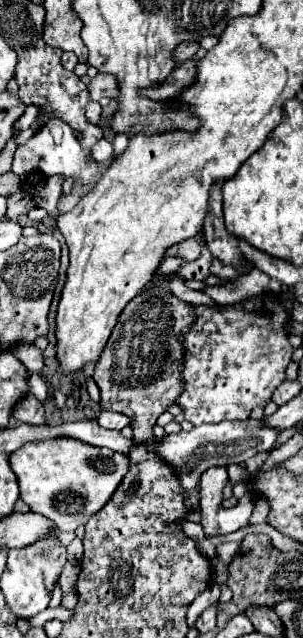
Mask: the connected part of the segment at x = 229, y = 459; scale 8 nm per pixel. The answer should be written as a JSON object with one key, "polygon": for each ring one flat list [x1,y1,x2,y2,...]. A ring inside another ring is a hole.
{"polygon":[[222,421,216,425,200,425,192,431,180,431,174,435,164,435,162,439,154,437,154,445,158,455,174,467,174,475,178,475,182,483,182,491,186,493,186,509,198,511,198,485,200,475,210,467,226,467,232,463,242,463,248,457,256,455,256,451,270,451,274,445,274,439,278,437,278,431,268,429,262,425,262,421]]}

